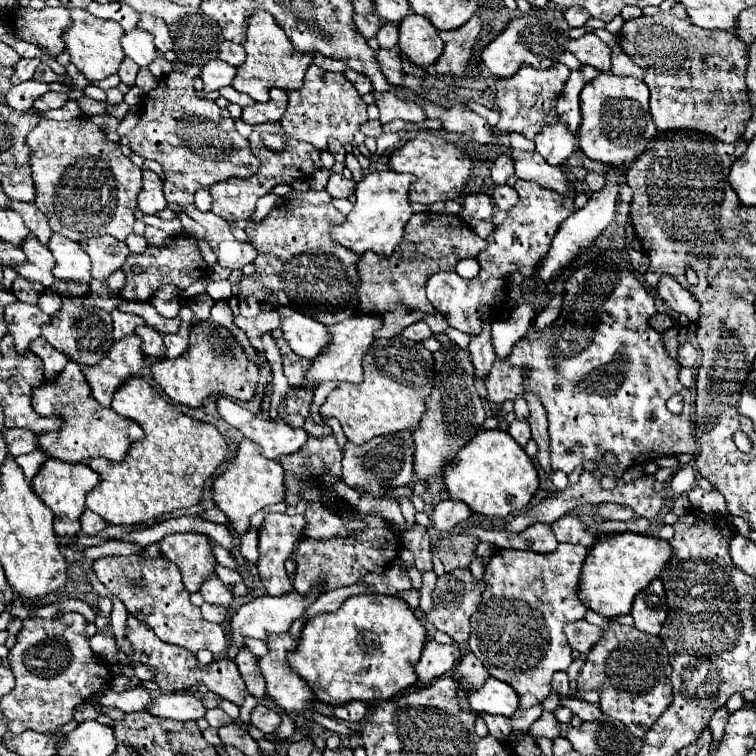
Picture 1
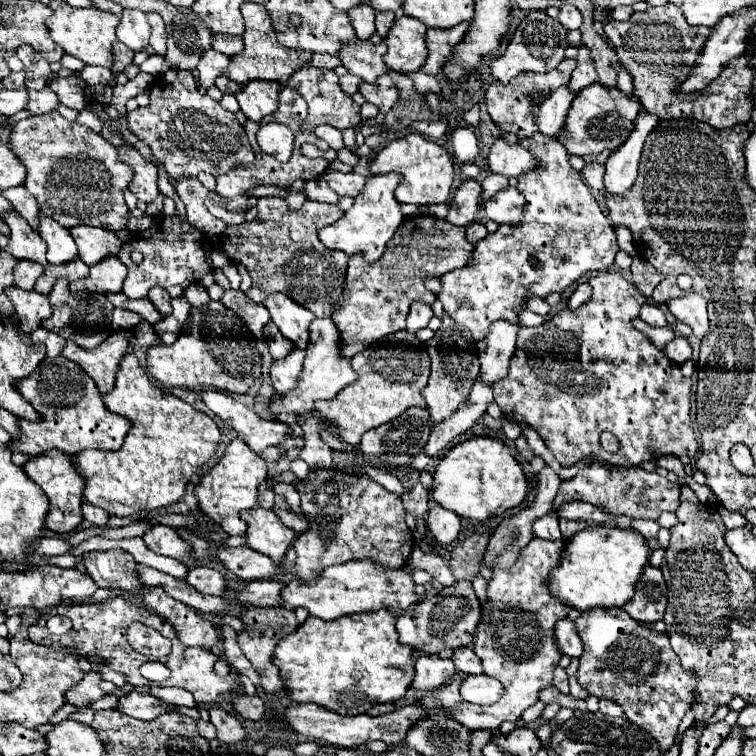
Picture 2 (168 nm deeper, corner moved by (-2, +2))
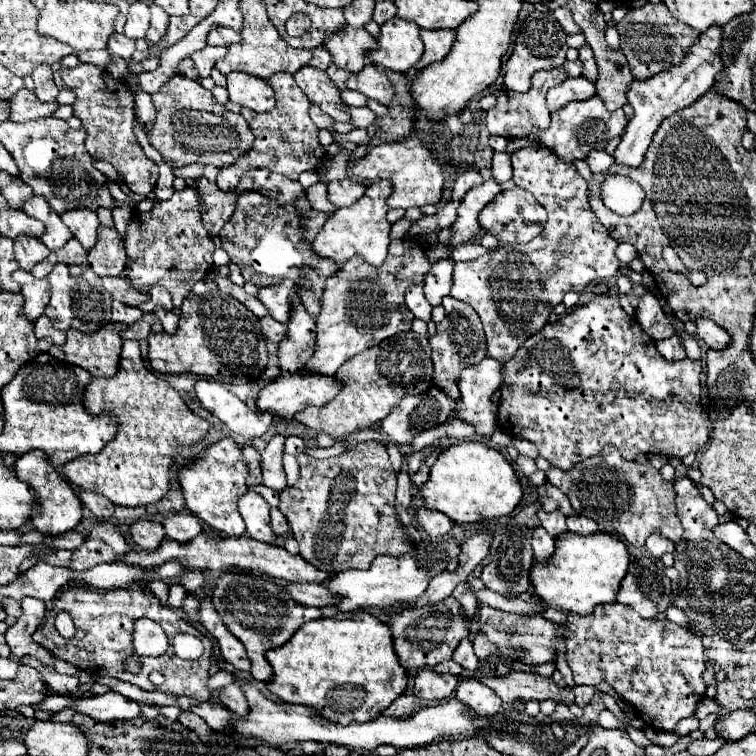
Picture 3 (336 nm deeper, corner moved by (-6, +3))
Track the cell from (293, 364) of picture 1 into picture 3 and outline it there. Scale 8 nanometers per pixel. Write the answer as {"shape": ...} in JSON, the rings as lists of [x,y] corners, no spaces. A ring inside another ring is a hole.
{"shape":[[[263,316],[263,318],[259,318],[259,322],[261,322],[261,330],[263,330],[267,340],[271,340],[271,342],[281,342],[283,340],[283,336],[287,332],[285,324],[273,320],[271,316]]]}

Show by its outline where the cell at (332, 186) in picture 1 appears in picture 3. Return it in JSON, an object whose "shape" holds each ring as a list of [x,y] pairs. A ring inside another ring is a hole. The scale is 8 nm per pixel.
{"shape":[[[335,180],[329,182],[329,202],[337,208],[341,206],[351,206],[357,198],[361,198],[365,194],[365,186],[353,180]]]}

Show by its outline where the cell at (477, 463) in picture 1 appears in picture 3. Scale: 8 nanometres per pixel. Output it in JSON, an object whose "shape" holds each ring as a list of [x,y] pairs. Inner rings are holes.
{"shape":[[[459,442],[443,450],[431,466],[429,480],[419,488],[425,508],[443,512],[457,524],[507,516],[521,500],[521,484],[505,456],[483,442]]]}

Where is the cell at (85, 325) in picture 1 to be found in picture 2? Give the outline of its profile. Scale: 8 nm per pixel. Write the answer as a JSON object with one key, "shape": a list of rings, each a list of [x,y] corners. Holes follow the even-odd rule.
{"shape":[[[59,279],[55,283],[51,295],[49,295],[49,301],[51,301],[53,315],[43,321],[43,327],[57,333],[59,337],[69,339],[69,341],[77,343],[83,349],[95,349],[97,345],[101,345],[113,333],[113,329],[111,329],[113,305],[109,305],[105,295],[87,293],[87,291],[71,293],[69,283],[65,279]]]}

